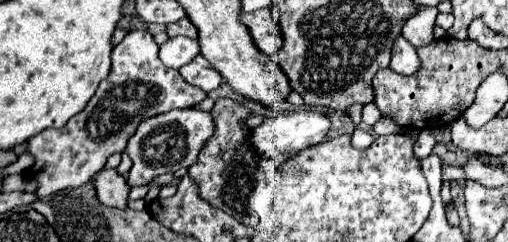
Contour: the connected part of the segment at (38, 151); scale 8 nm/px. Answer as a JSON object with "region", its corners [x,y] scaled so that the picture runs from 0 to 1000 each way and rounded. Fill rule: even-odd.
{"region":[[[252,128],[220,202],[217,302],[169,450],[142,483],[118,541],[83,541],[55,583],[55,632],[71,649],[71,682],[59,698],[75,740],[71,806],[83,822],[110,789],[173,756],[220,632],[244,632],[252,574],[283,492],[339,450],[386,442],[398,409],[406,409],[398,368],[370,351],[346,285],[331,285],[315,252],[311,186],[291,128]]]}

